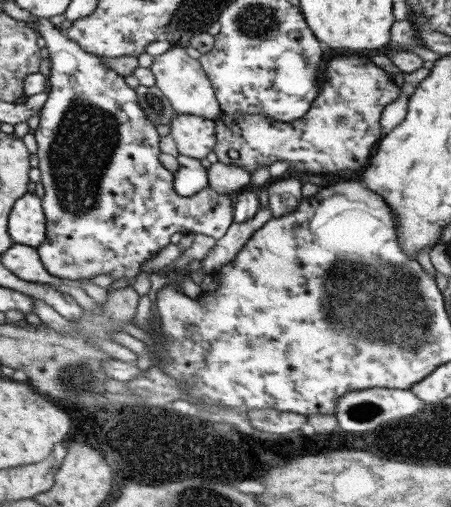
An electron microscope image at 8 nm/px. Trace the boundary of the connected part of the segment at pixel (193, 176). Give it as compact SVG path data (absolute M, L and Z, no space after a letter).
M177 154L177 171L173 176L173 189L177 195L189 198L208 185L206 169L199 164L199 160Z

